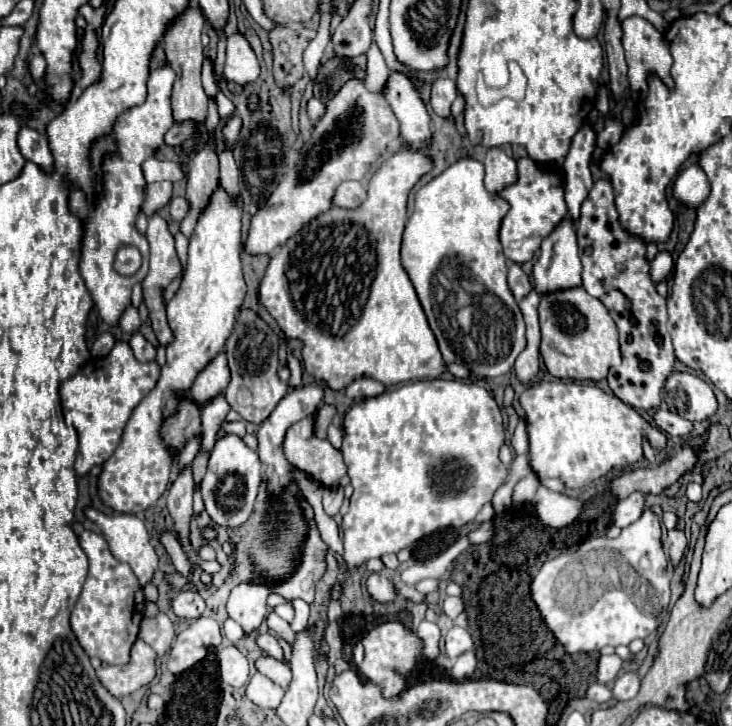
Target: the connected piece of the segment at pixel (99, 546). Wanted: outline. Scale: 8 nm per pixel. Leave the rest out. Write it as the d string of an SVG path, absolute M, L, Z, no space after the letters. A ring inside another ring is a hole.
M73 522L73 530L79 538L83 552L89 558L89 574L83 584L83 592L71 612L71 630L89 658L99 658L103 664L127 664L131 660L129 650L137 640L141 626L145 596L137 582L137 576L109 550L109 544L101 534L85 530L79 522Z

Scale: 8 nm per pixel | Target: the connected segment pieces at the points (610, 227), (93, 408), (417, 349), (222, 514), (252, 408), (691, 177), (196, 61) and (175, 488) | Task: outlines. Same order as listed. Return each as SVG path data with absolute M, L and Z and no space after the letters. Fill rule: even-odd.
M599 178L581 204L577 242L583 264L583 288L603 302L619 330L623 362L609 370L609 388L625 404L655 410L661 404L661 388L675 362L667 330L667 300L657 294L655 282L651 280L645 240L625 230L619 222L613 186L607 178Z
M117 342L109 356L89 360L73 378L59 388L63 418L77 430L79 450L75 460L77 474L87 474L95 464L103 464L117 448L121 432L133 408L147 396L159 378L159 364L137 362L127 342Z
M403 146L393 158L385 160L369 180L367 200L359 208L331 208L323 212L271 256L259 286L259 298L287 338L299 338L303 342L301 360L307 374L325 382L331 390L343 390L361 376L393 386L407 380L439 378L445 372L437 340L399 260L401 236L407 222L407 196L417 180L429 170L431 160L425 154ZM289 276L299 276L297 288L293 288Z
M225 434L217 438L209 464L207 464L207 474L201 482L201 492L205 500L205 510L213 518L215 524L233 528L241 526L255 502L257 490L259 490L259 478L261 478L261 460L257 452L253 452L237 434Z
M241 310L233 334L227 340L225 354L229 360L231 382L225 390L225 398L233 410L237 410L247 422L261 424L275 410L277 402L289 392L289 384L277 378L277 334L267 326L253 310Z
M693 164L689 168L683 168L677 174L677 178L673 182L673 188L671 188L673 198L679 204L683 204L685 208L691 208L691 210L699 208L707 200L709 192L711 192L711 188L709 188L707 176L697 164Z
M189 4L183 12L179 12L167 26L163 34L163 48L167 54L169 64L177 72L177 80L173 84L171 94L171 106L173 106L173 118L177 122L181 120L195 120L199 124L207 118L207 94L201 86L201 62L203 62L203 46L201 46L201 30L205 26L205 16L199 6Z
M183 466L183 470L177 474L177 478L173 480L171 488L169 488L169 496L167 496L167 508L175 520L175 528L179 530L181 538L183 538L183 550L189 556L191 562L199 562L203 570L207 570L209 574L215 574L221 570L221 564L217 560L213 562L203 562L189 546L187 534L189 534L189 518L193 514L191 508L191 498L193 498L193 490L195 490L195 482L193 482L193 472L191 466Z

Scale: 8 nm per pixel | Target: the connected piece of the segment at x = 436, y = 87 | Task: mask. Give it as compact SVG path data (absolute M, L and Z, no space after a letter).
M437 78L431 84L431 106L435 114L449 118L449 106L457 98L457 88L455 80L451 78Z

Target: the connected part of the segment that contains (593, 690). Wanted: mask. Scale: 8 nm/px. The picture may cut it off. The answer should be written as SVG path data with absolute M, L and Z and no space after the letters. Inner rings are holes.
M593 682L593 684L587 688L585 694L587 694L591 700L595 700L595 702L607 702L607 700L611 698L611 688L605 686L605 684L601 684L601 682Z

